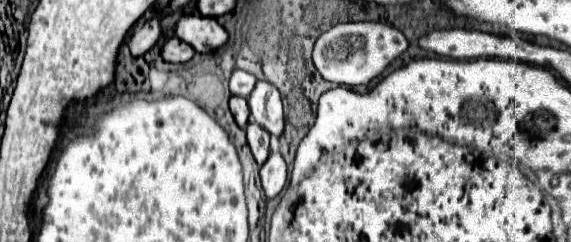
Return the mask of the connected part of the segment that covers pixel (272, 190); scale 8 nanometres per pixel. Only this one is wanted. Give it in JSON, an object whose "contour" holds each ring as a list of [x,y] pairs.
{"contour":[[[274,149],[270,153],[268,161],[260,167],[260,177],[262,177],[262,187],[268,199],[274,199],[284,191],[284,187],[288,185],[288,169],[280,151]]]}

